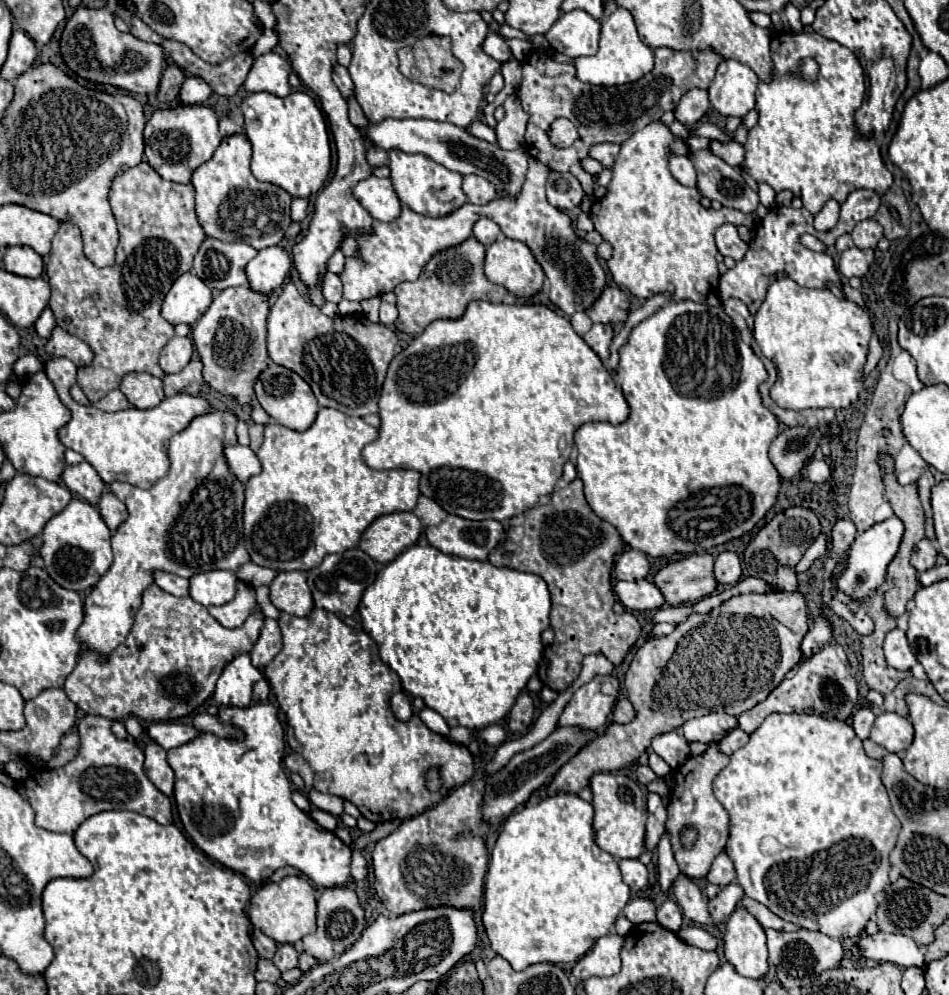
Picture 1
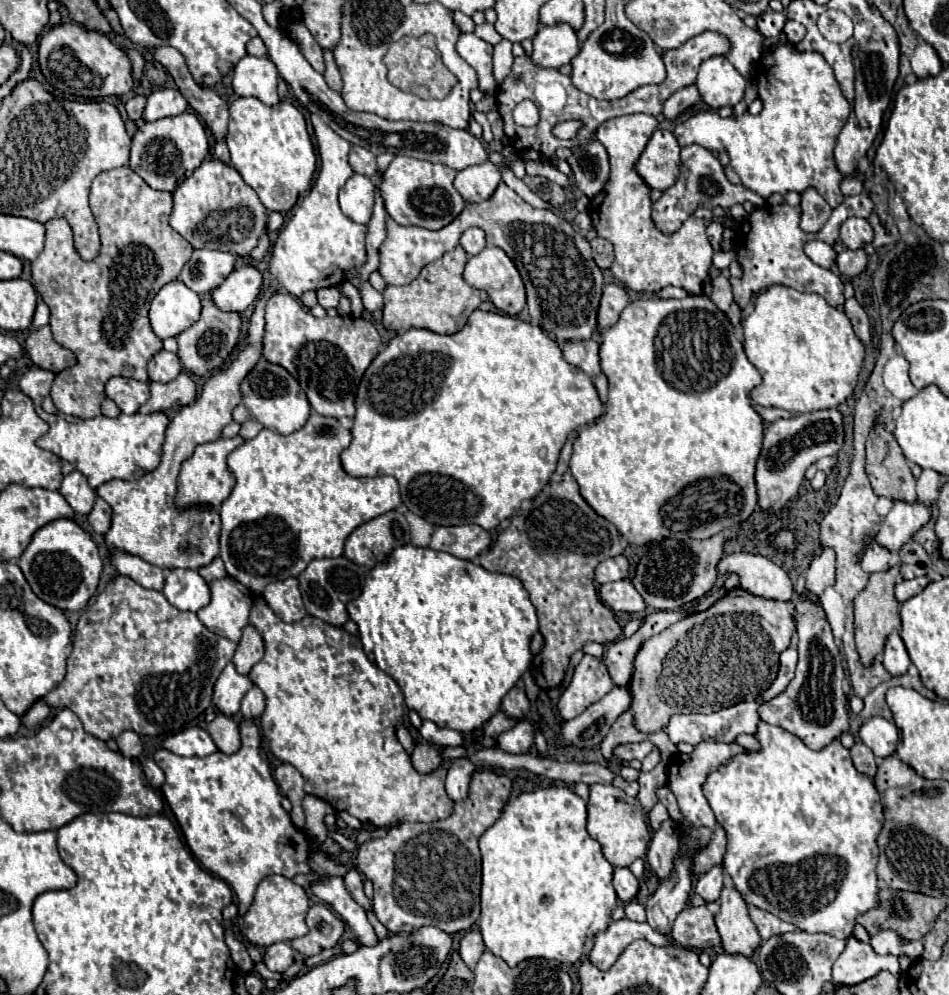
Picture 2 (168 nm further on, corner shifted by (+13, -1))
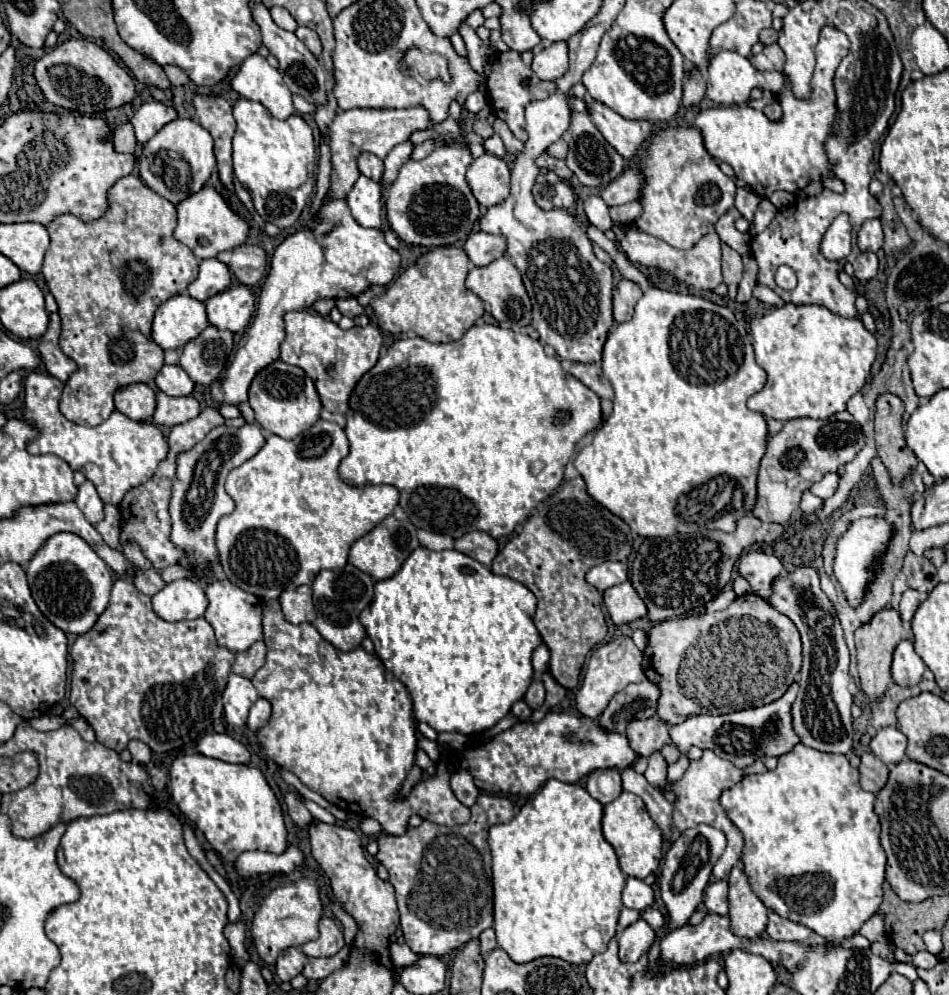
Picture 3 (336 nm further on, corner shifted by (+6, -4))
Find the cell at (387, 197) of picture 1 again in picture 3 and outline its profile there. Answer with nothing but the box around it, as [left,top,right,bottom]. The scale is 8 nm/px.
[347,175,381,229]

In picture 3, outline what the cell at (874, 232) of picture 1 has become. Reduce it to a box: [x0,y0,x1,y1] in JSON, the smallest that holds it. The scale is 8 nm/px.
[857,219,883,253]

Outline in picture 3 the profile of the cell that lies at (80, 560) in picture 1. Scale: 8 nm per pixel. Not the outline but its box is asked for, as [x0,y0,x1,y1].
[27,533,111,635]

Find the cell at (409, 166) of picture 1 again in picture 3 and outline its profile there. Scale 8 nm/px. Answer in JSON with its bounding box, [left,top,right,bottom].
[383,145,479,247]

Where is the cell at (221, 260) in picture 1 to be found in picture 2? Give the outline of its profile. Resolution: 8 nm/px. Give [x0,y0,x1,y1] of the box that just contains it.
[180,250,236,294]

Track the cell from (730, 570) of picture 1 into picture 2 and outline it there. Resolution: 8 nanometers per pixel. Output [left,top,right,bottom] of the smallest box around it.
[718,552,794,600]

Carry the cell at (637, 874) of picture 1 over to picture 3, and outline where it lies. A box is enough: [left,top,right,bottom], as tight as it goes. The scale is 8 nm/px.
[623,877,653,911]

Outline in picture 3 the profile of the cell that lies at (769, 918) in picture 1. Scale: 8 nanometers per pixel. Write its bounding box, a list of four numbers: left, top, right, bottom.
[767,911,811,941]

